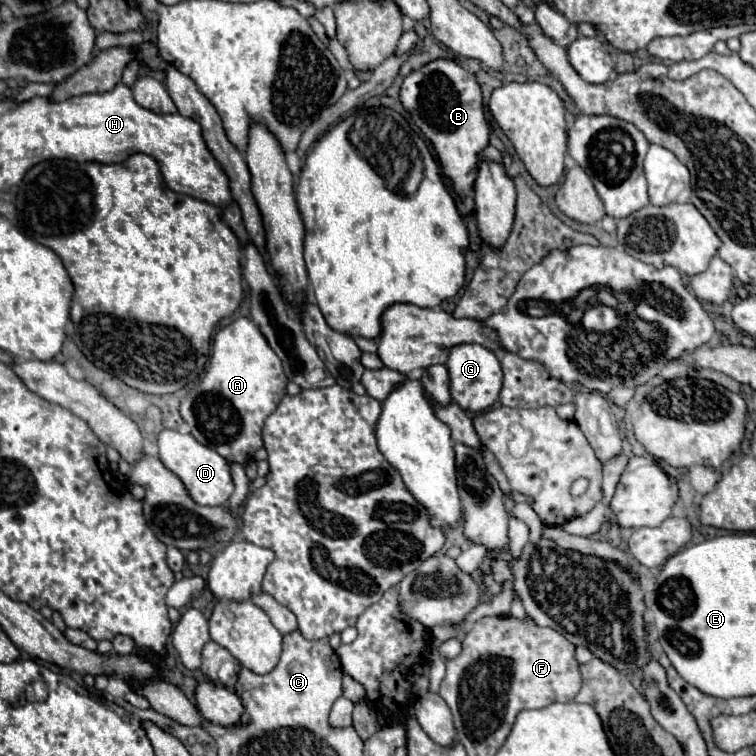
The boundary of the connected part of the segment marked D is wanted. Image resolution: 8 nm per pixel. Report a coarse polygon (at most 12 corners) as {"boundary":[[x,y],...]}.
{"boundary":[[162,430],[160,460],[200,506],[234,492],[230,464],[190,434]]}

